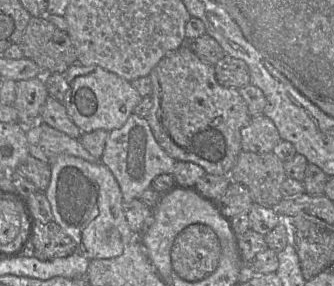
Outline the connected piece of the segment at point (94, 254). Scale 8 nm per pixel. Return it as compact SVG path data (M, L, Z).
M59 155L51 166L51 180L45 191L53 218L76 243L76 252L89 260L120 256L137 237L129 227L118 181L101 161L91 163L72 155Z

